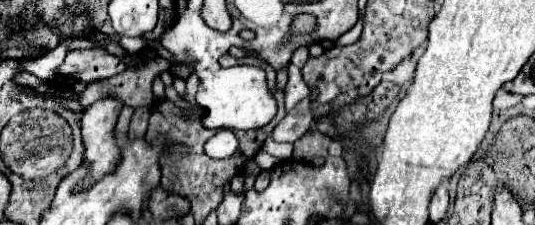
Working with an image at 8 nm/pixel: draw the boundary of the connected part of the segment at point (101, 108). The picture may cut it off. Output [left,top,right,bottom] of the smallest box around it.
[81,95,123,185]

